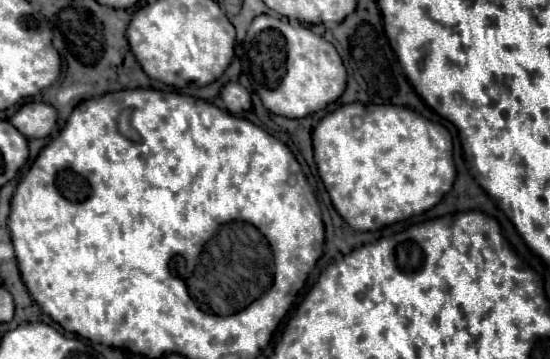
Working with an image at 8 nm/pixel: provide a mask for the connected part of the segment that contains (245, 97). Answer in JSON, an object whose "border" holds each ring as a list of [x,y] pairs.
{"border":[[[227,83],[221,91],[223,105],[229,113],[239,113],[251,109],[251,95],[241,83]]]}

